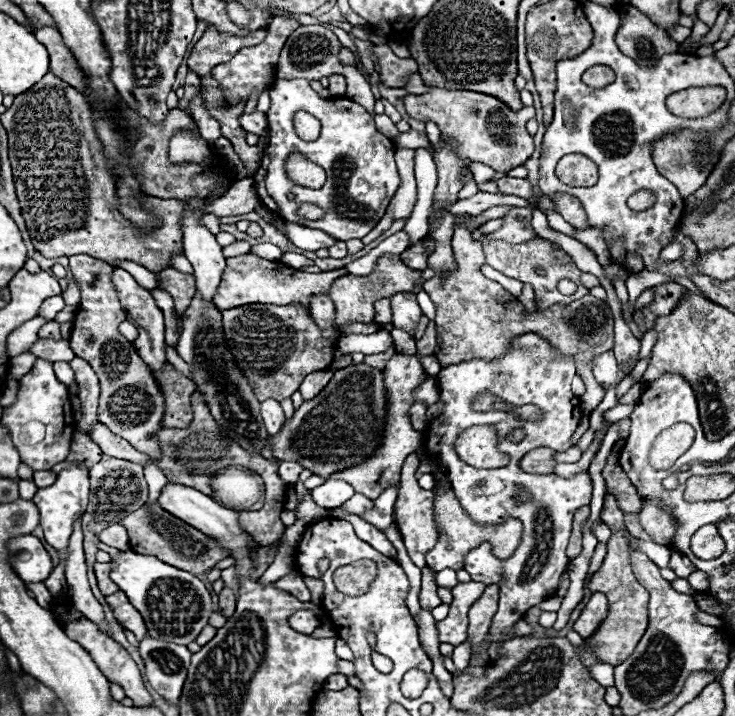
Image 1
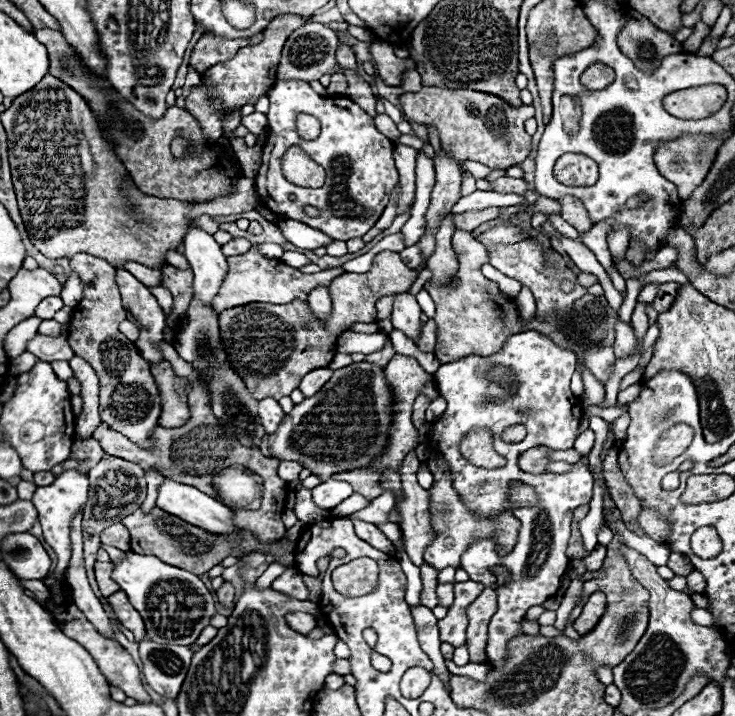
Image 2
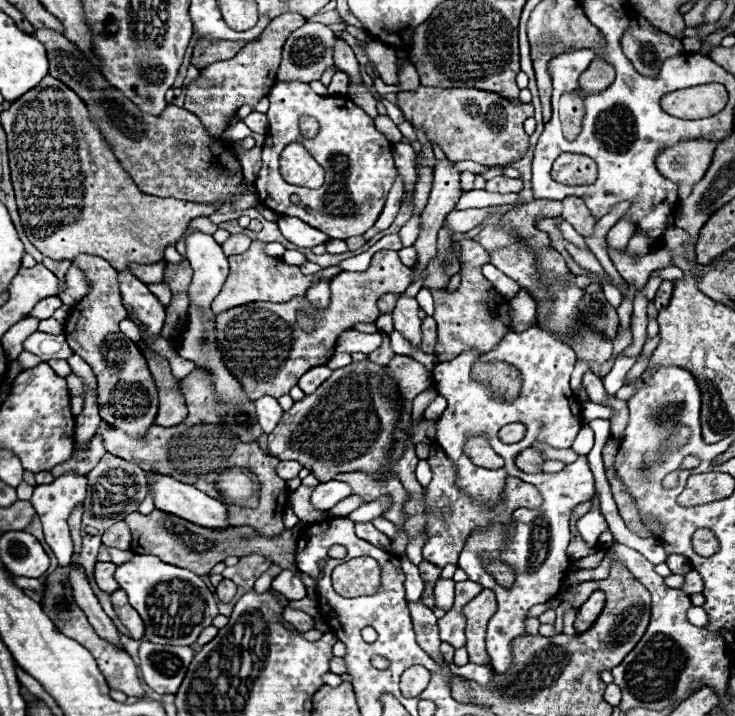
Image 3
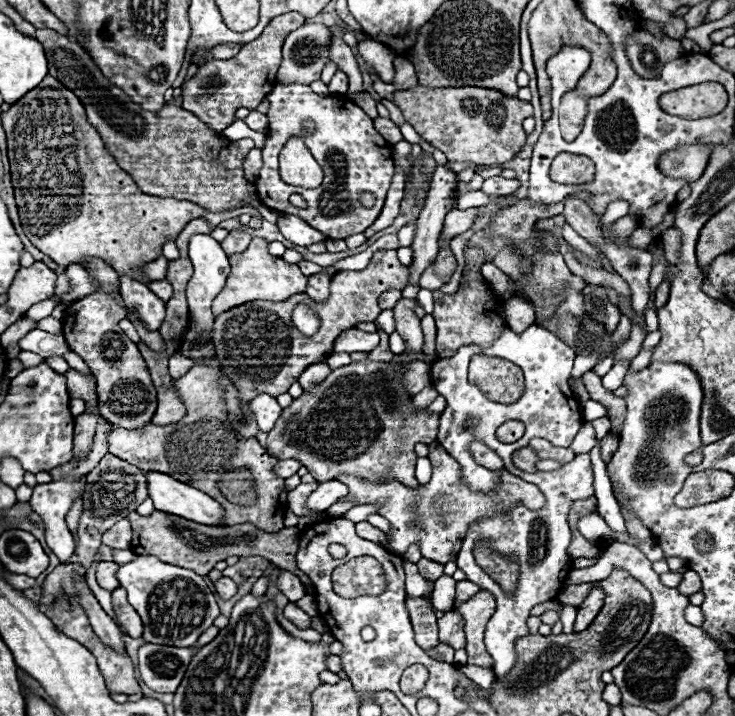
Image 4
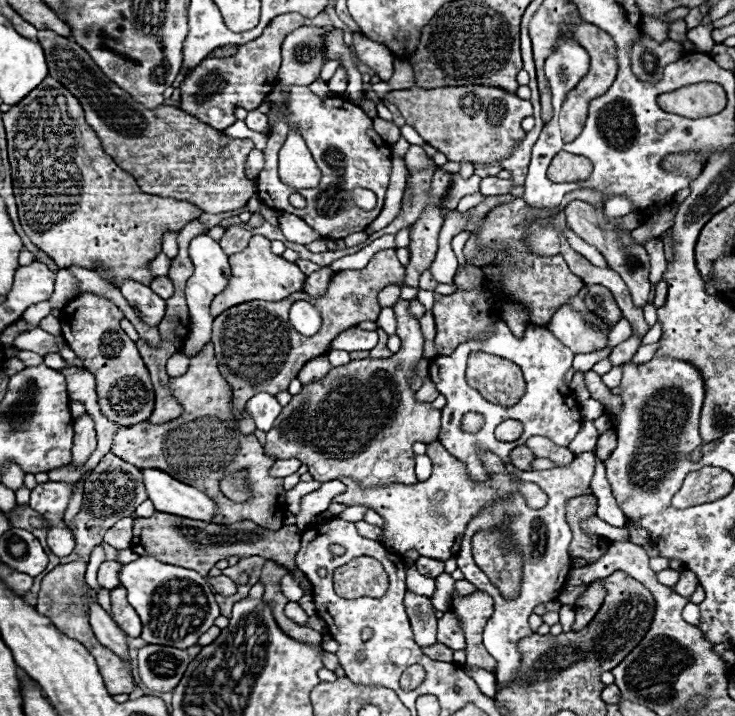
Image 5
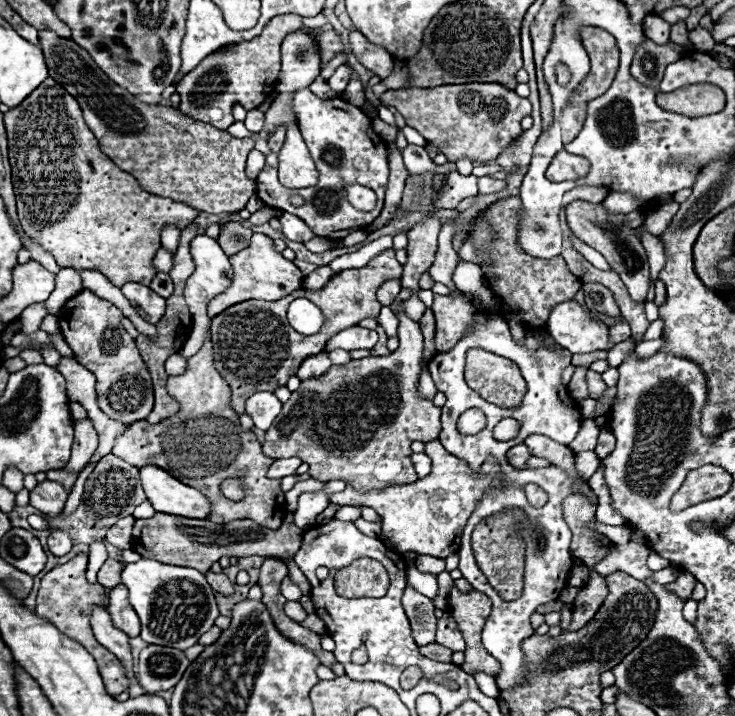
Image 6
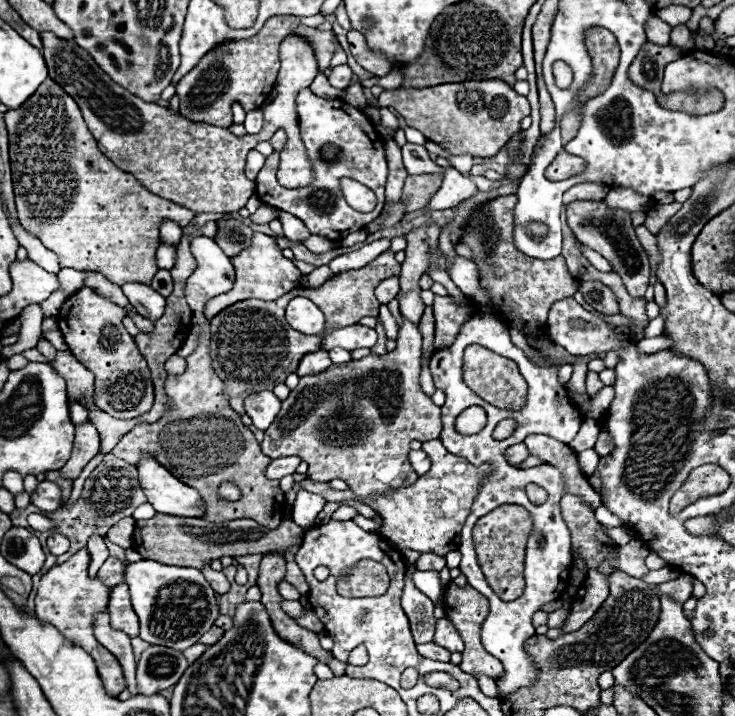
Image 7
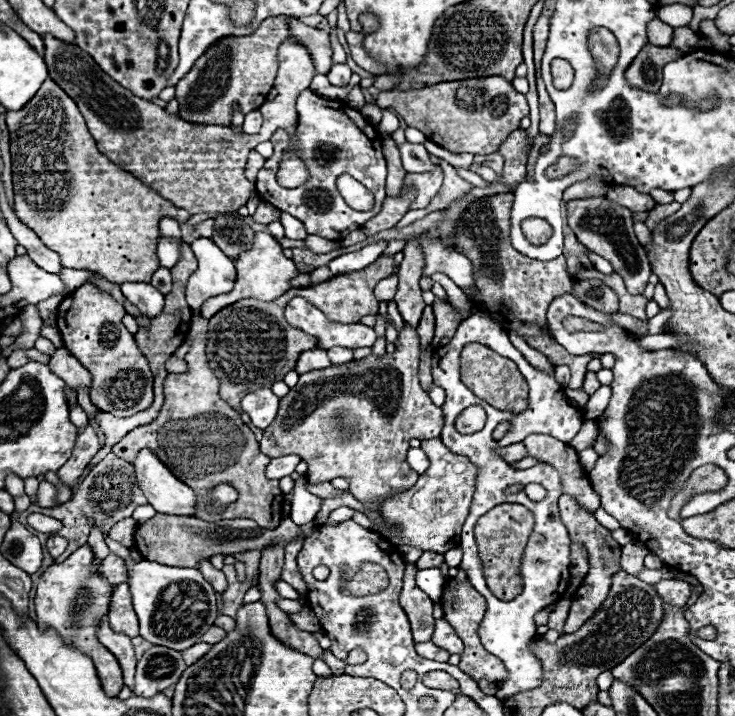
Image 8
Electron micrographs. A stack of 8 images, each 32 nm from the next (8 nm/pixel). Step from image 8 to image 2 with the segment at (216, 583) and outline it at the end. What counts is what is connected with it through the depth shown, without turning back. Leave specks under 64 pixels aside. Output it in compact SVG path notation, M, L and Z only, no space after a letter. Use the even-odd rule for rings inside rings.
M228 582L222 584L222 588L218 590L218 602L226 608L234 606L234 586L232 584L228 584Z

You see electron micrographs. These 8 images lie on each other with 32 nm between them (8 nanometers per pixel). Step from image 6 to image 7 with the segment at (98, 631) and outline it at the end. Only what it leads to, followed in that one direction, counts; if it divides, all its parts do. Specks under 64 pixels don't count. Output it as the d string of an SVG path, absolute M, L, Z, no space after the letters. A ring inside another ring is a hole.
M98 612L94 616L94 636L96 640L108 648L122 664L124 668L124 676L128 682L128 690L130 694L139 694L136 682L136 661L132 654L132 646L130 646L130 638L124 632L118 632L110 626L110 618L108 612Z

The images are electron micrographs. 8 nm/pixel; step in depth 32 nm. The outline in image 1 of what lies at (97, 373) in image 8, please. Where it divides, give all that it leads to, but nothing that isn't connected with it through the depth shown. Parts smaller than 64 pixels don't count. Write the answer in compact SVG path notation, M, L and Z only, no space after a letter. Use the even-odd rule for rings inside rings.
M86 254L70 256L69 267L82 292L82 300L78 304L76 320L70 336L70 346L78 358L86 360L94 368L100 380L102 392L100 392L98 420L106 424L114 434L134 444L138 452L146 452L150 458L158 460L160 448L154 432L158 432L158 428L162 426L164 400L152 372L140 360L132 342L128 342L118 332L118 326L126 320L126 312L120 308L118 292L112 286L110 274L114 267Z

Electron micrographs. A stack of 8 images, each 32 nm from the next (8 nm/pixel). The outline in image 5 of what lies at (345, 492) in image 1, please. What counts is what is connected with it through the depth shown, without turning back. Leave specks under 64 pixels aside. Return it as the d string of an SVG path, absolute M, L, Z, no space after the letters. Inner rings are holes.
M330 480L330 482L324 482L318 490L306 494L302 498L302 510L296 516L296 526L300 530L306 530L308 522L312 522L320 512L328 510L328 506L334 502L334 498L344 492L346 492L346 486L340 480Z

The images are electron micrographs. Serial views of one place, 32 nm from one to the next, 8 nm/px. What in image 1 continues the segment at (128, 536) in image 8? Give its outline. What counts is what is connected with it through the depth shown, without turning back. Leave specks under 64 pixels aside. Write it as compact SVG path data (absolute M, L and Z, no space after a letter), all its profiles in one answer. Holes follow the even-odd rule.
M120 524L108 526L106 530L102 530L102 532L98 534L98 538L100 538L100 542L104 542L104 544L108 544L108 546L112 546L112 548L118 548L118 550L130 548L130 546L128 546L128 534L126 534L126 530L124 530Z

